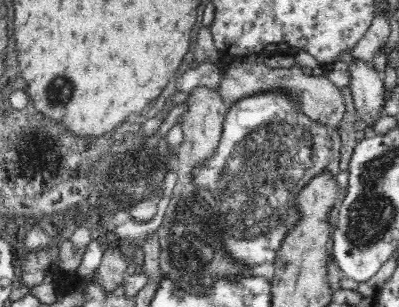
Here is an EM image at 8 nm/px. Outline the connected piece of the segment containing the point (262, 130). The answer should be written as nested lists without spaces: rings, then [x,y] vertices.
[[[260,93],[257,95],[250,95],[249,97],[243,98],[238,102],[234,103],[234,106],[227,110],[228,116],[223,122],[223,131],[221,134],[221,139],[218,148],[215,150],[213,157],[201,167],[193,170],[193,183],[198,186],[205,186],[209,188],[211,194],[218,201],[218,206],[220,209],[219,220],[216,224],[216,228],[221,232],[223,238],[224,250],[230,254],[230,257],[235,258],[237,262],[245,264],[246,266],[258,266],[259,264],[272,264],[275,262],[278,249],[280,248],[284,236],[288,234],[289,230],[294,228],[294,224],[298,221],[298,211],[296,211],[296,194],[308,184],[308,180],[312,180],[322,168],[326,168],[330,164],[330,158],[332,158],[332,141],[330,140],[331,129],[324,126],[318,121],[311,120],[306,117],[306,114],[301,114],[295,108],[294,103],[292,103],[292,97],[284,95],[284,93]]]

